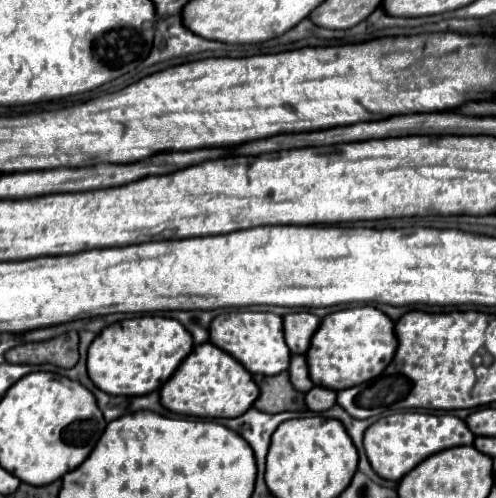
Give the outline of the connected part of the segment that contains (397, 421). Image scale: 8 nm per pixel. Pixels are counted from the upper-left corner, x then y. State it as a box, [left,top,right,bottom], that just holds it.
[364,413,474,481]

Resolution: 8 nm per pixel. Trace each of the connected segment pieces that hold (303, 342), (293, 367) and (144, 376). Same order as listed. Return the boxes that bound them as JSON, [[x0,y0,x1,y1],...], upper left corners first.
[[284,311,320,353],[290,355,314,391],[88,315,194,395]]

